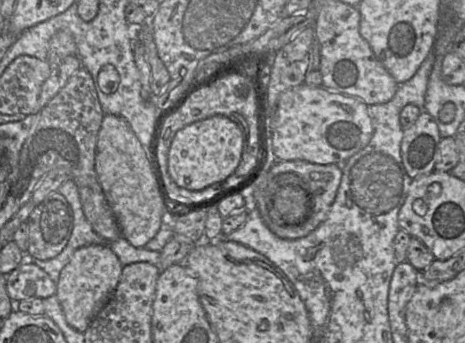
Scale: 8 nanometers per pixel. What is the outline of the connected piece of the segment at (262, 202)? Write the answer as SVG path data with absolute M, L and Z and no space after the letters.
M303 160L276 161L268 173L268 185L253 197L266 226L282 239L307 236L327 218L339 188L342 170L337 164L314 164Z

